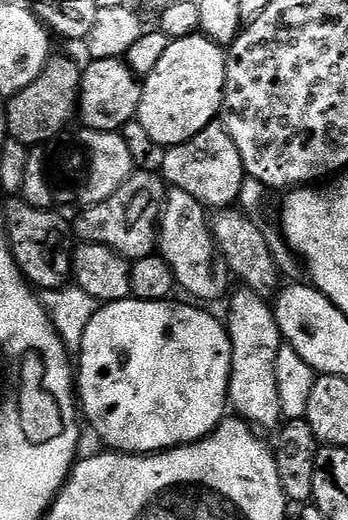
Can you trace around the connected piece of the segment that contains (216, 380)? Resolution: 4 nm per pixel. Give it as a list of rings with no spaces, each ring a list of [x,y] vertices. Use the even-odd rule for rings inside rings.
[[[130,297],[106,302],[86,324],[86,336],[82,336],[78,351],[78,402],[83,417],[88,417],[87,425],[98,432],[109,451],[158,454],[176,446],[189,446],[208,437],[226,417],[232,363],[228,327],[221,319],[219,322],[214,315],[207,314],[207,309],[176,301],[147,302]]]

